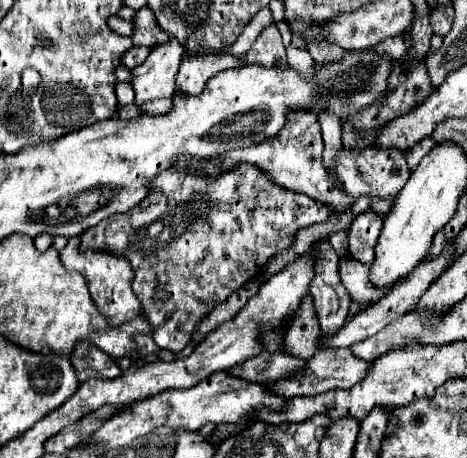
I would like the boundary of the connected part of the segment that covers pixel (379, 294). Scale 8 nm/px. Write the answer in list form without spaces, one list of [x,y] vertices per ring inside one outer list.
[[[341,258],[341,280],[351,296],[359,306],[369,306],[379,302],[387,290],[373,288],[369,284],[369,268],[371,264],[359,264],[353,258]]]

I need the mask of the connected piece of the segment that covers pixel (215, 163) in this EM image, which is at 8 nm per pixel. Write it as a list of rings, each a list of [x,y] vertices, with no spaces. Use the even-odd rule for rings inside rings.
[[[293,110],[285,116],[285,126],[281,128],[281,132],[277,136],[273,136],[253,148],[231,150],[231,152],[225,152],[219,156],[209,156],[209,158],[201,158],[201,156],[193,156],[193,154],[179,154],[175,160],[177,164],[173,164],[173,168],[177,168],[177,170],[191,168],[195,174],[215,178],[217,174],[235,170],[239,164],[253,164],[261,172],[265,172],[271,182],[275,182],[281,188],[307,194],[309,198],[313,198],[317,202],[333,204],[333,208],[349,210],[355,200],[349,200],[349,196],[345,196],[345,192],[341,188],[337,188],[335,180],[327,174],[327,170],[323,166],[321,154],[323,154],[323,140],[321,140],[321,128],[317,122],[317,114],[311,110]]]

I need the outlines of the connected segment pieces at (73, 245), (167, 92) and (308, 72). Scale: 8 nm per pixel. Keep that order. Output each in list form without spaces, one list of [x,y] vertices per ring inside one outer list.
[[[79,236],[69,240],[69,244],[59,252],[61,264],[67,270],[77,270],[83,274],[89,292],[93,296],[93,302],[97,304],[99,312],[109,318],[111,326],[123,324],[127,320],[133,320],[141,314],[141,302],[137,300],[135,292],[131,290],[131,280],[133,280],[133,270],[129,266],[129,262],[125,258],[117,258],[113,254],[105,254],[105,252],[95,252],[95,250],[87,250],[87,252],[79,252]]]
[[[171,38],[169,42],[155,46],[147,60],[131,70],[131,86],[135,90],[137,106],[155,98],[171,98],[175,94],[175,76],[185,54],[187,48]]]
[[[287,46],[287,58],[289,58],[289,66],[303,78],[303,80],[313,80],[315,78],[315,66],[313,60],[309,56],[309,52],[299,50],[295,46]]]

